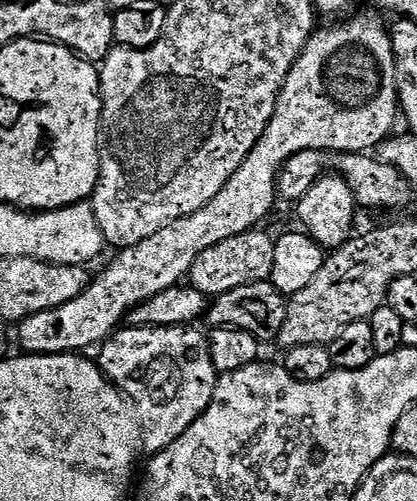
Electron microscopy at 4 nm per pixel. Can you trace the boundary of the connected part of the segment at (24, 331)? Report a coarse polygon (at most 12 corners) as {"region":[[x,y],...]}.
{"region":[[373,16],[318,27],[243,163],[190,216],[120,249],[20,351],[104,344],[203,250],[254,231],[299,150],[368,153],[399,120]]}

